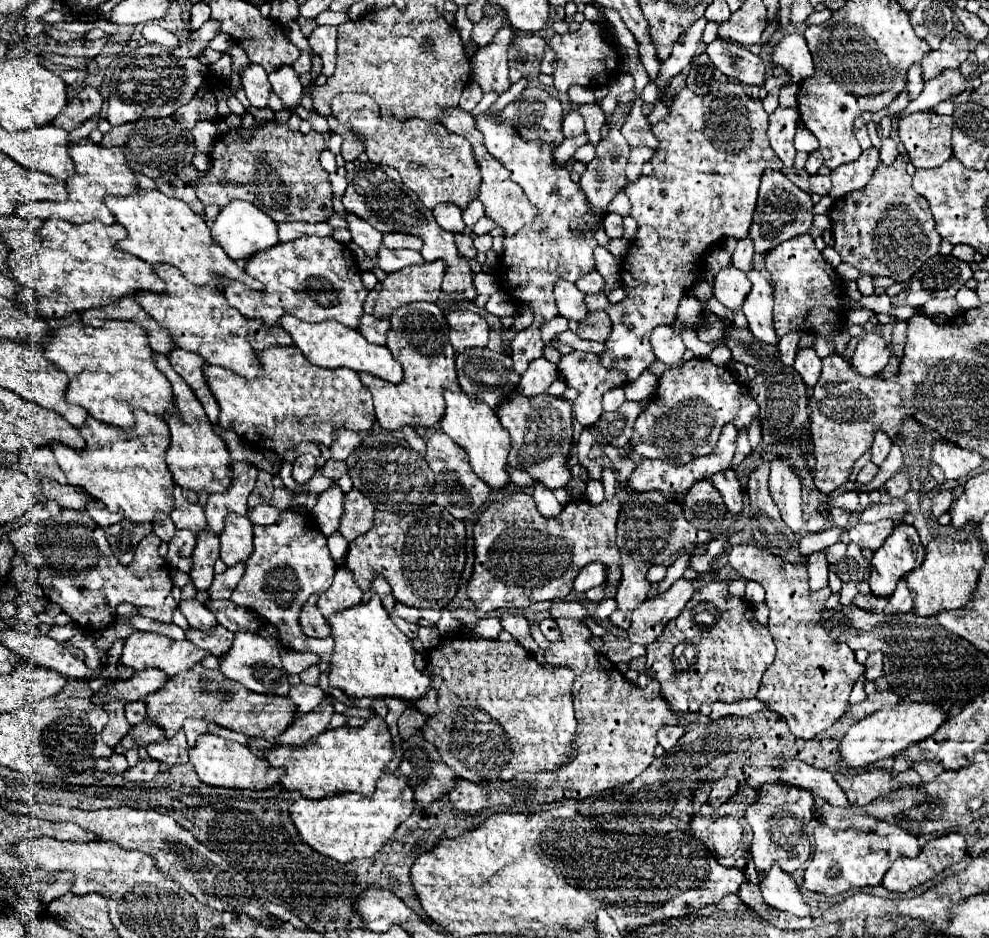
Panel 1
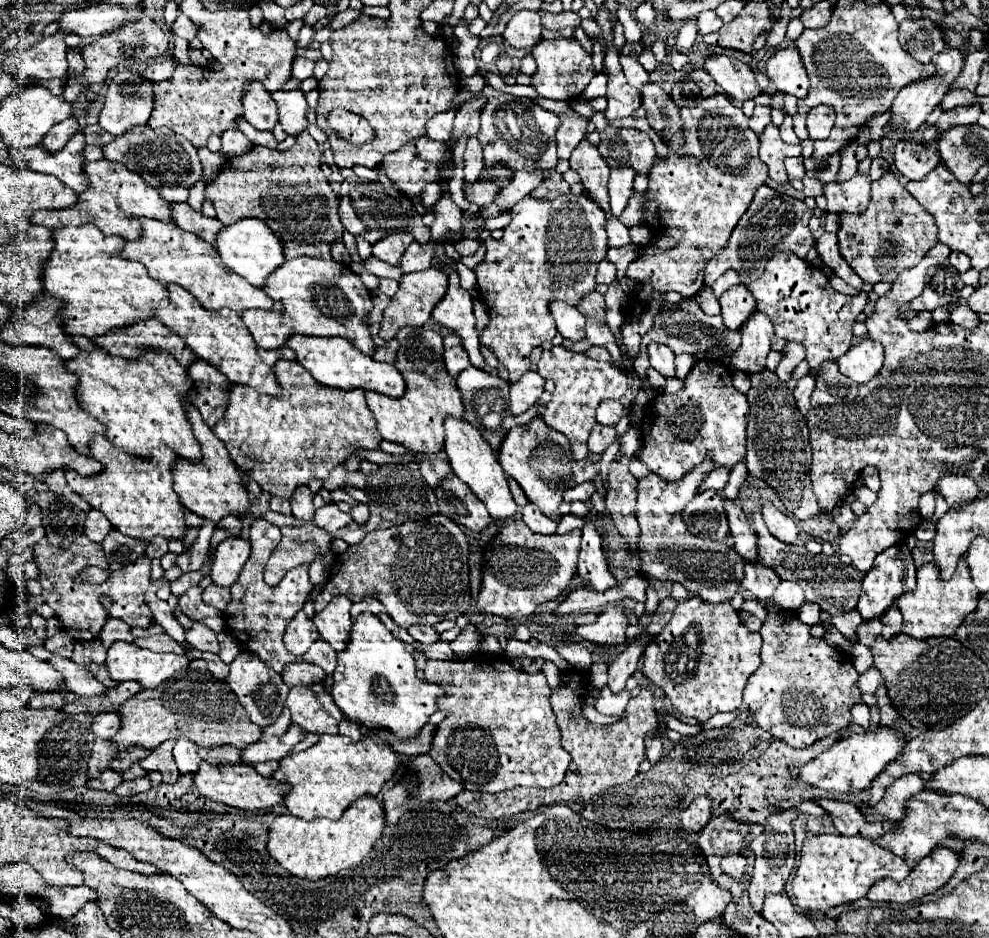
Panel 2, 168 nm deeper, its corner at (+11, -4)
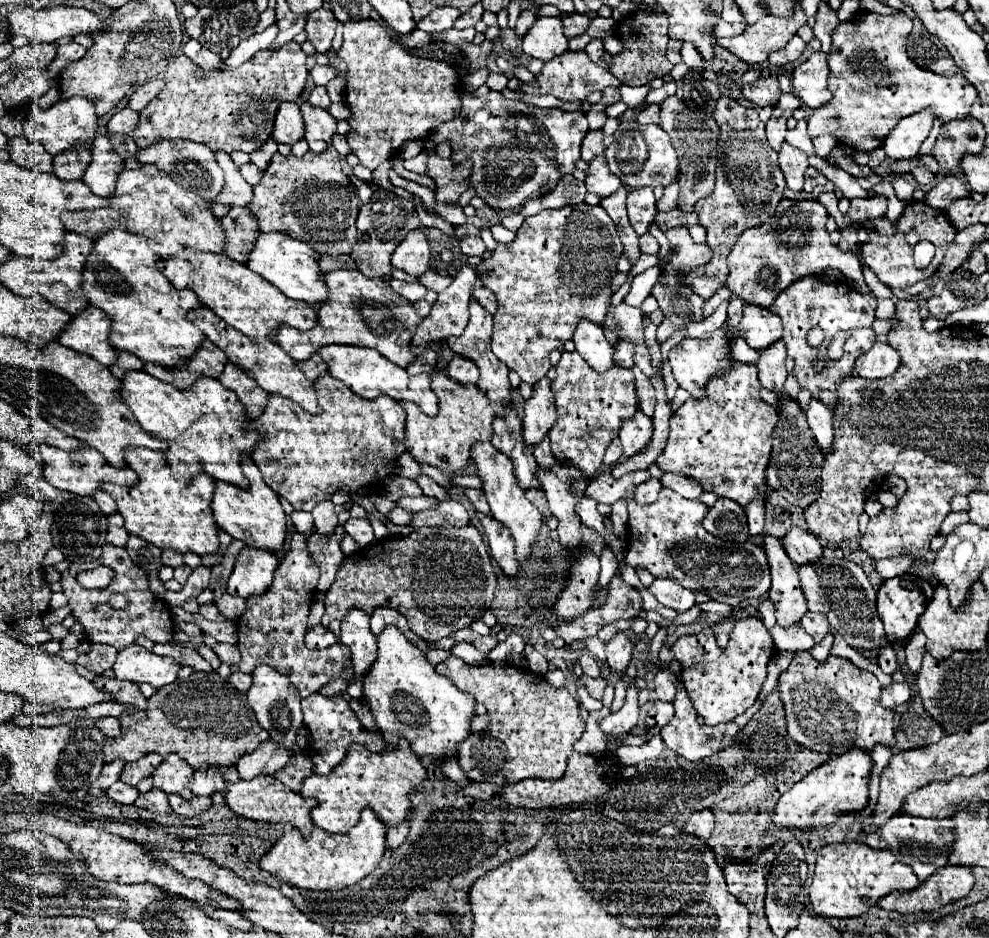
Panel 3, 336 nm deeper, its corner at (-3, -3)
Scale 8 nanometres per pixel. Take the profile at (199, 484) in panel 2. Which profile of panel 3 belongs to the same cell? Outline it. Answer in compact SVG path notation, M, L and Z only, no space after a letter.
M248 458L242 460L242 472L250 482L248 490L242 490L234 484L226 484L216 480L214 496L212 496L212 512L216 518L216 524L228 532L232 538L246 542L246 546L252 548L266 548L266 550L280 550L286 536L286 514L278 502L276 492L262 480L260 470L256 464Z

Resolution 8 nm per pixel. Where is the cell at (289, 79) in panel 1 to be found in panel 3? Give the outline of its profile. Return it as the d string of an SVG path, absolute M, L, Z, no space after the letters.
M302 102L300 112L304 118L304 140L312 152L322 152L330 146L332 134L336 134L336 120L324 108L310 102Z

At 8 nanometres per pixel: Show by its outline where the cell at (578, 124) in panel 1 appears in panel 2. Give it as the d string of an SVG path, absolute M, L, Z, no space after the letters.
M539 95L531 98L531 100L544 109L556 113L562 119L562 125L560 125L560 129L556 133L558 157L568 159L572 155L572 149L576 149L576 145L586 137L588 119L578 115L576 111L572 111L567 101L548 99Z

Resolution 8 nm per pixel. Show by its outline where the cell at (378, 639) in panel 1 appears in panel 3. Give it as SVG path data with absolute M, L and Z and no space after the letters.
M386 626L378 636L378 658L362 676L362 686L362 698L368 702L378 730L390 746L398 744L398 738L406 738L416 756L440 760L448 754L456 756L460 742L470 734L468 726L476 700L440 676L424 652L396 626Z

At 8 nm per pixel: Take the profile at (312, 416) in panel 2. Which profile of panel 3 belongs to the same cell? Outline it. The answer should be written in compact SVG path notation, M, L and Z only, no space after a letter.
M330 374L320 376L314 382L314 390L318 396L318 404L322 412L308 414L298 404L278 394L268 396L268 404L258 420L248 422L248 428L260 434L260 442L252 450L252 460L260 468L264 482L280 496L284 496L298 510L312 510L318 500L330 498L336 490L358 490L368 484L382 484L392 474L396 474L396 458L406 450L404 446L404 412L396 400L390 396L378 396L374 400L366 400L356 396L342 384L334 380Z

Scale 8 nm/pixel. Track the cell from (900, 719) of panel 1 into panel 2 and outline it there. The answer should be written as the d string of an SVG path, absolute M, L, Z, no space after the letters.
M878 727L876 731L870 731L870 733L850 735L848 739L836 741L820 757L816 757L810 763L806 763L794 781L810 785L810 787L820 787L820 789L836 793L836 795L858 793L858 791L868 789L868 785L872 783L872 779L890 761L894 761L898 757L898 753L902 751L904 745L906 745L906 739L900 737L894 729L882 729L882 727Z

